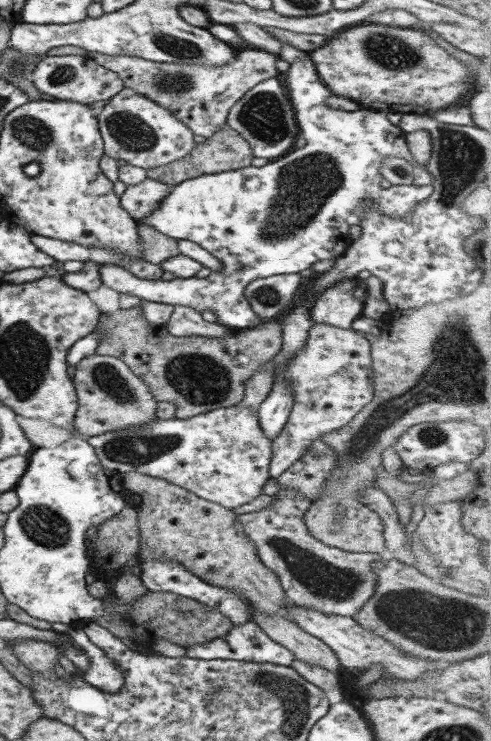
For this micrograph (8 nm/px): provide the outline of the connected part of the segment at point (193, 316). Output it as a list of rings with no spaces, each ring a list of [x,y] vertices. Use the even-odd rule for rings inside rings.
[[[176,305],[171,314],[166,331],[174,337],[224,337],[231,333],[220,323],[204,320],[201,313],[193,308]]]

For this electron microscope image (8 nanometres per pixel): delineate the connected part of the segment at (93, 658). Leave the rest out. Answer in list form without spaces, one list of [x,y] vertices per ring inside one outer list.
[[[73,626],[64,634],[90,657],[90,667],[83,673],[83,679],[108,694],[118,692],[123,685],[123,674],[118,665],[89,639],[82,627]]]

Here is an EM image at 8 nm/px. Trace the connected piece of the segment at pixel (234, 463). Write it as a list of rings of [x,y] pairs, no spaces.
[[[242,405],[215,408],[186,420],[156,418],[148,424],[126,428],[122,433],[114,430],[88,437],[87,441],[94,447],[102,466],[108,470],[118,471],[120,474],[134,471],[154,478],[163,478],[172,484],[182,486],[200,498],[229,509],[258,498],[262,494],[262,486],[271,478],[269,466],[272,460],[273,441],[266,436],[260,426],[257,410]]]

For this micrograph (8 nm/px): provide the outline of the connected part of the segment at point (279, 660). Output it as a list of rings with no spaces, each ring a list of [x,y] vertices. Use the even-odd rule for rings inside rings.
[[[251,620],[233,626],[228,634],[223,637],[204,642],[202,644],[193,644],[186,648],[186,657],[197,658],[200,660],[239,660],[243,662],[271,663],[286,667],[292,666],[294,655],[285,646],[274,642],[255,622]]]

